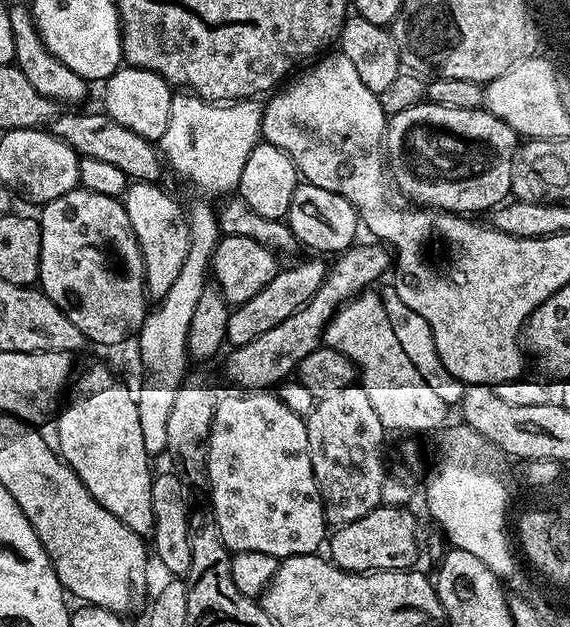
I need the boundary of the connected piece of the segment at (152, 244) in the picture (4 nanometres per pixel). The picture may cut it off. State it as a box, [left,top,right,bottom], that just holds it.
[123,182,191,298]

